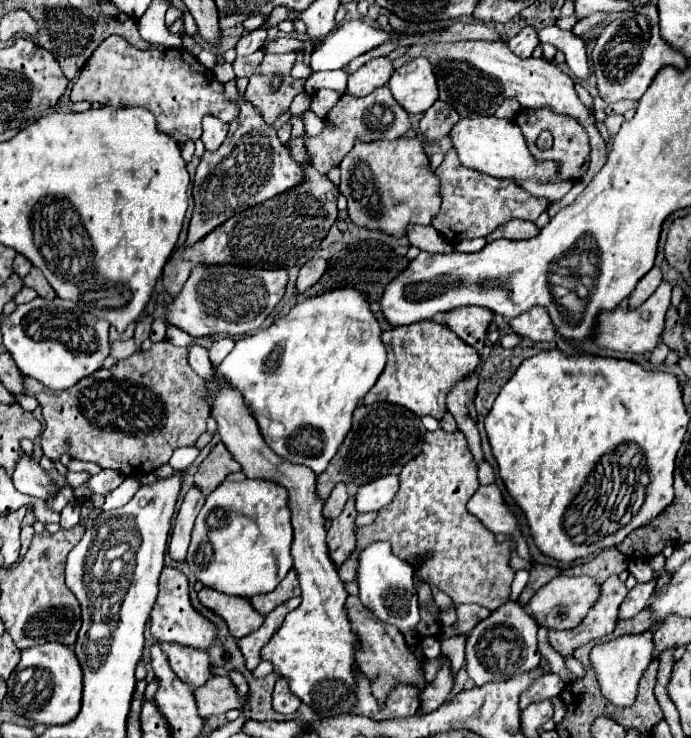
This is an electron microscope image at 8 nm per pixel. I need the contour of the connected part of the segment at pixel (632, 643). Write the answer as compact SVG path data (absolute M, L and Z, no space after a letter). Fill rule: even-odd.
M651 631L637 635L621 635L613 641L599 643L590 652L591 668L595 672L602 695L614 705L631 705L637 699L639 681L649 667L655 653L655 641Z

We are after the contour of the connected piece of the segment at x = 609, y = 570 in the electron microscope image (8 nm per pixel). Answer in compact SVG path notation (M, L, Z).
M611 547L611 549L603 549L599 555L595 555L591 561L583 563L583 565L573 565L561 572L567 576L587 576L597 581L597 585L605 583L607 577L611 575L619 575L621 571L627 569L627 557L617 549L617 547Z

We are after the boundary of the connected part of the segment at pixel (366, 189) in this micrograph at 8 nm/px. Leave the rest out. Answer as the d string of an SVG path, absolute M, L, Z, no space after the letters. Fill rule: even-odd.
M399 137L395 141L355 141L355 147L341 161L341 193L347 197L349 217L355 225L381 229L393 237L405 235L405 227L409 223L429 225L433 215L437 215L437 207L441 203L439 197L439 179L429 171L429 159L425 155L423 143L419 139Z

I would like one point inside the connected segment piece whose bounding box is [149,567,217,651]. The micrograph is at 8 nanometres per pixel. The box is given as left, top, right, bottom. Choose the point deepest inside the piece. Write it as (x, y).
(173, 619)

